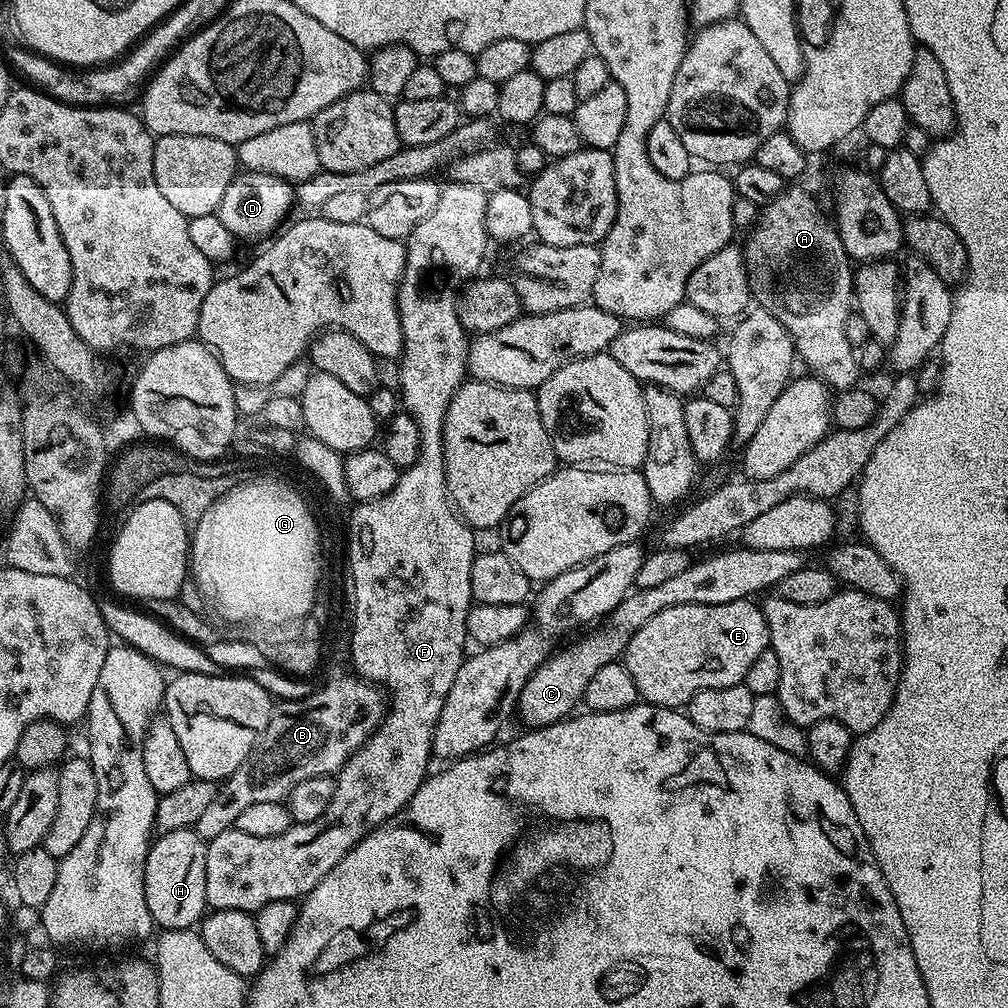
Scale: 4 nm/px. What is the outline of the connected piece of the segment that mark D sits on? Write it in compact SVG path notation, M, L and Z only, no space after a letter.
M244 170L232 179L230 186L226 186L226 194L222 194L215 215L237 241L243 242L256 240L259 236L271 237L289 219L288 212L290 216L293 208L294 188L289 181L274 174Z

